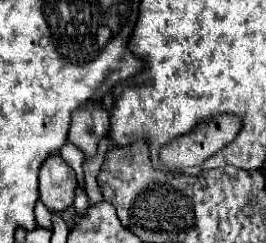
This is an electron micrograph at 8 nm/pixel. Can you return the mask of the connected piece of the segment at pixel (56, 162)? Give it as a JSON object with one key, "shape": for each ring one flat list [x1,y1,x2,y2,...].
{"shape":[[59,154,47,156,39,170,39,196,47,208,55,212,65,210,73,202,77,186,75,172]]}

